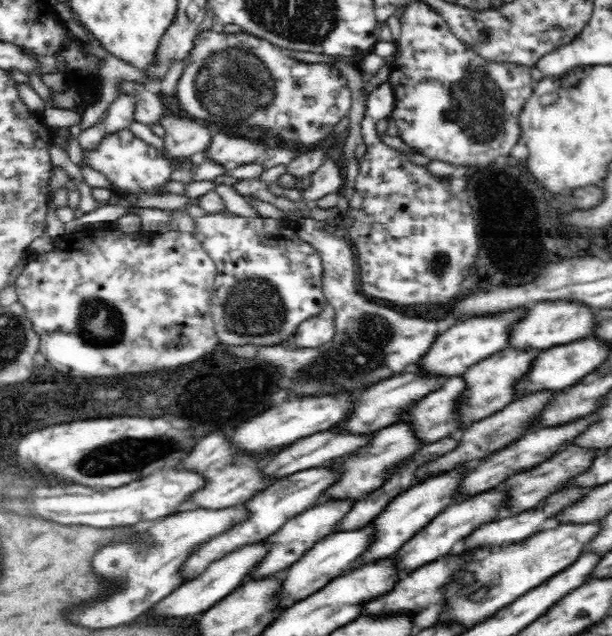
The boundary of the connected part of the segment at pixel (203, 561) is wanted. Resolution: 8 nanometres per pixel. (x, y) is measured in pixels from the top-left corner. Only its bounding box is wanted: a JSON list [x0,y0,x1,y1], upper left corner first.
[181,465,342,580]

